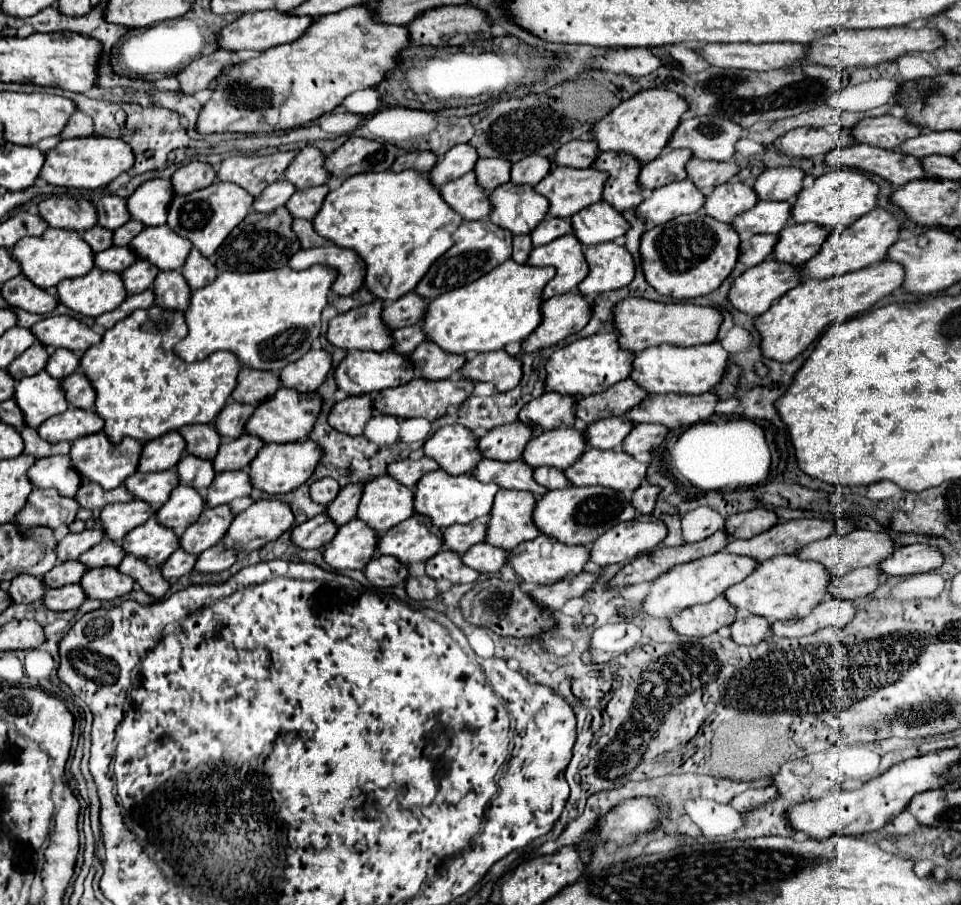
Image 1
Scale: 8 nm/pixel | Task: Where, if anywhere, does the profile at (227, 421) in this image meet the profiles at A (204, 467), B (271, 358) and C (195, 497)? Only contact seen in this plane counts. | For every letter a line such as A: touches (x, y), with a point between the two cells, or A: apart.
A: apart
B: apart
C: apart

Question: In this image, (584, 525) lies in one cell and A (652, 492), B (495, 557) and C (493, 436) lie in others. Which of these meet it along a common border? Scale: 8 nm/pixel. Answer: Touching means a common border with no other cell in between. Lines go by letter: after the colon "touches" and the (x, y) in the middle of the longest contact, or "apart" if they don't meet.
A: touches (632, 503)
B: apart
C: apart

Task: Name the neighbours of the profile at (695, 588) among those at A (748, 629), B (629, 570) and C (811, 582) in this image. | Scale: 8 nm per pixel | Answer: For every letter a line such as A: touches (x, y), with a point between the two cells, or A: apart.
A: apart
B: touches (687, 562)
C: touches (743, 578)

